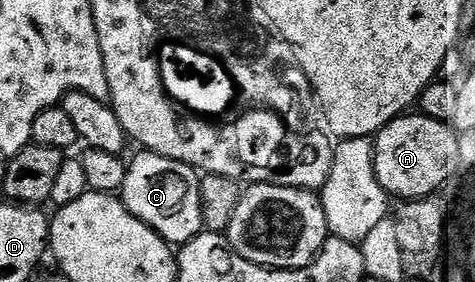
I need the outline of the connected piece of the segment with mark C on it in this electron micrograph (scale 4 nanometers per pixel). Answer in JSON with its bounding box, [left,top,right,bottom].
[120,149,202,245]

